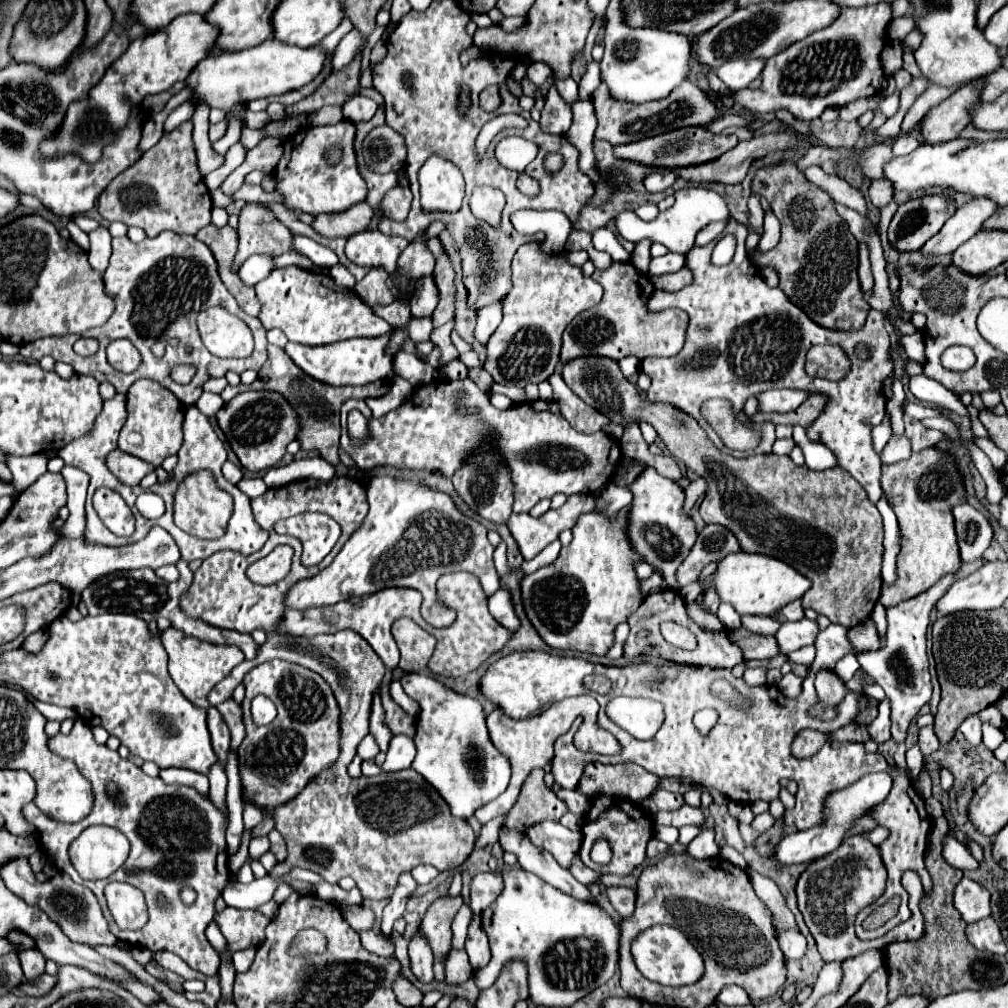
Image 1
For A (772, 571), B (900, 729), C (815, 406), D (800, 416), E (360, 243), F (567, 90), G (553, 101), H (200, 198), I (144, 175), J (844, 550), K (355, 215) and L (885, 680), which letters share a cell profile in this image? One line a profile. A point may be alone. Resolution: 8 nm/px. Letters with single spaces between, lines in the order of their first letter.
A
B L
C D
E
F
G
H I
J
K

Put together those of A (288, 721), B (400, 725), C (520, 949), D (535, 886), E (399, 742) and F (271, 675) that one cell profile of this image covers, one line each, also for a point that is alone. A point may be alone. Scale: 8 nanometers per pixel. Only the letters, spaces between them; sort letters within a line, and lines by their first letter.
A F
B
C D
E

